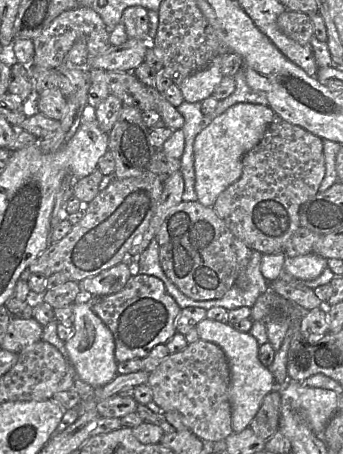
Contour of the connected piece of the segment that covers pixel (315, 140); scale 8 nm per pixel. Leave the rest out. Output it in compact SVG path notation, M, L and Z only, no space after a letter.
M275 114L260 142L242 159L242 175L217 197L213 209L234 237L262 254L280 253L300 227L300 208L319 192L325 175L322 139Z

